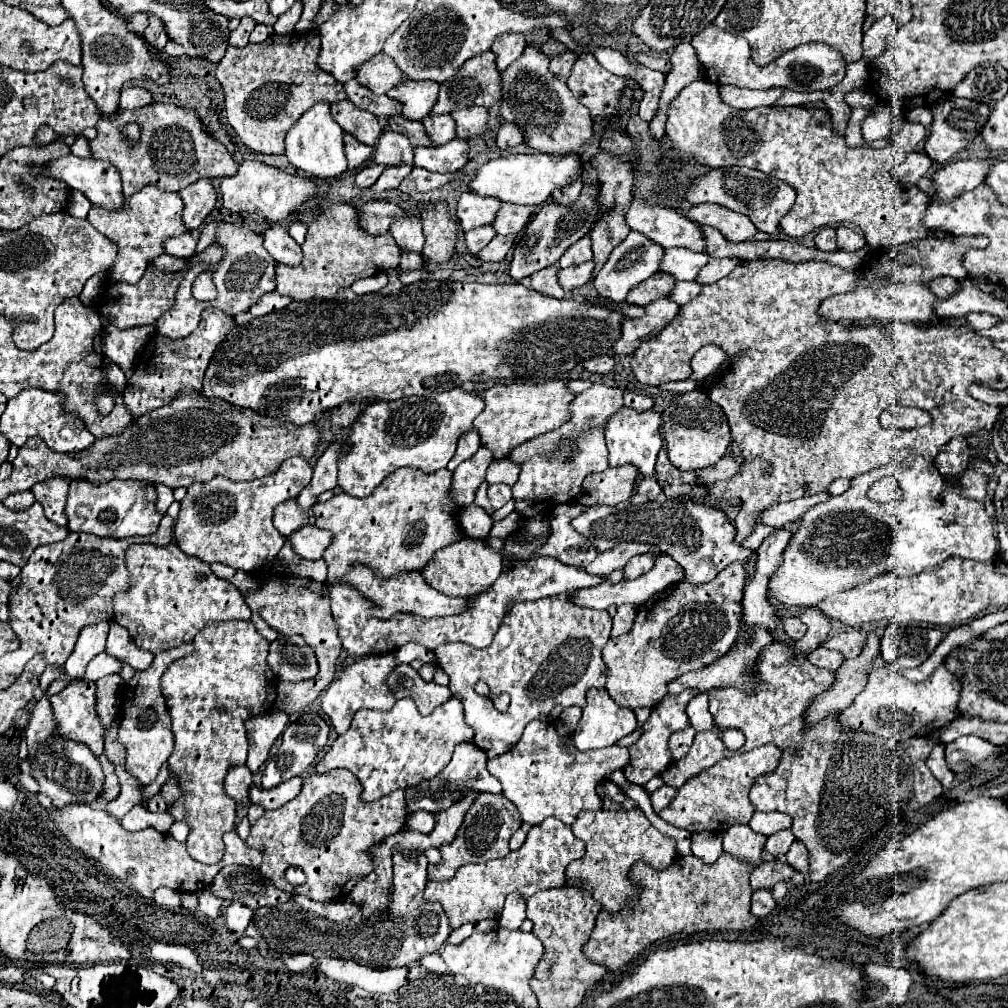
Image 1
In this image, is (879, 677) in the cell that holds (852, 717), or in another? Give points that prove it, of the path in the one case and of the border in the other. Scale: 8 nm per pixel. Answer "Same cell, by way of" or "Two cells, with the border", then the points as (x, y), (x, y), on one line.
Same cell, by way of (865, 697)

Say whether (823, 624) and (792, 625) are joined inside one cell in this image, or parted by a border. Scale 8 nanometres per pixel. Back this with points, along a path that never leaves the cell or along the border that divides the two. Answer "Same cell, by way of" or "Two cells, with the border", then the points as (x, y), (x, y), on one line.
Two cells, with the border (795, 641), (800, 641), (803, 638), (803, 635), (807, 632), (807, 627), (803, 625), (803, 620), (800, 620), (799, 616)

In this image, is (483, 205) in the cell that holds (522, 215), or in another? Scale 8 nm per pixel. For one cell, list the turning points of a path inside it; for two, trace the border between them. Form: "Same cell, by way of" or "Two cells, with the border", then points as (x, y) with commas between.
Two cells, with the border (492, 224), (492, 222), (495, 220), (495, 217), (498, 215), (498, 212), (500, 211), (501, 205), (503, 203)

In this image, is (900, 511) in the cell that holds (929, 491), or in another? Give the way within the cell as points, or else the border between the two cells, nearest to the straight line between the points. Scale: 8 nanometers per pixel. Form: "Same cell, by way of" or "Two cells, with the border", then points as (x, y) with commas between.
Same cell, by way of (913, 494)

